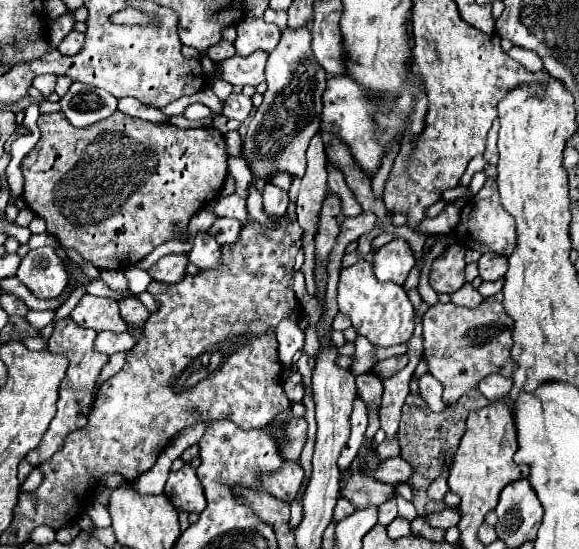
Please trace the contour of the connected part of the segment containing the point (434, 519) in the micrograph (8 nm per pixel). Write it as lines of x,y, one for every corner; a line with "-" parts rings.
446,508
444,512
438,512
438,514
426,514
424,518
426,518
426,522
428,522
432,528
448,530
450,526
456,526
456,524
458,524
460,514
458,514
456,508

